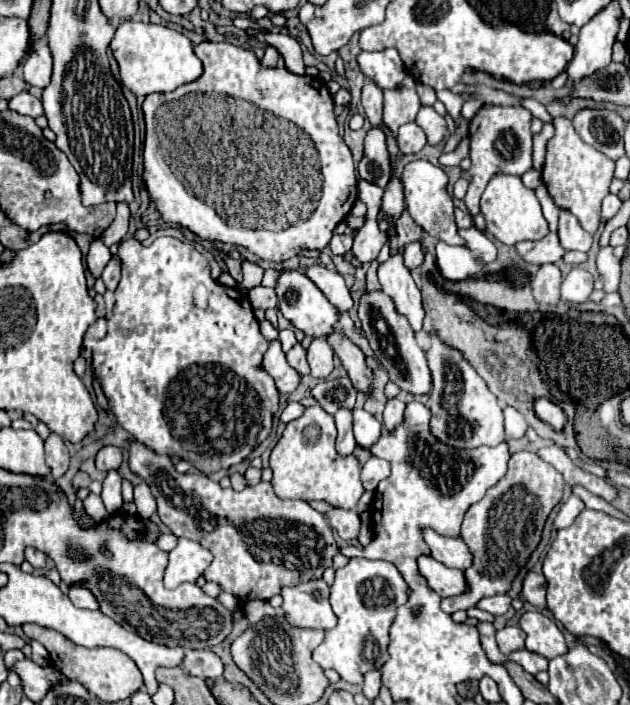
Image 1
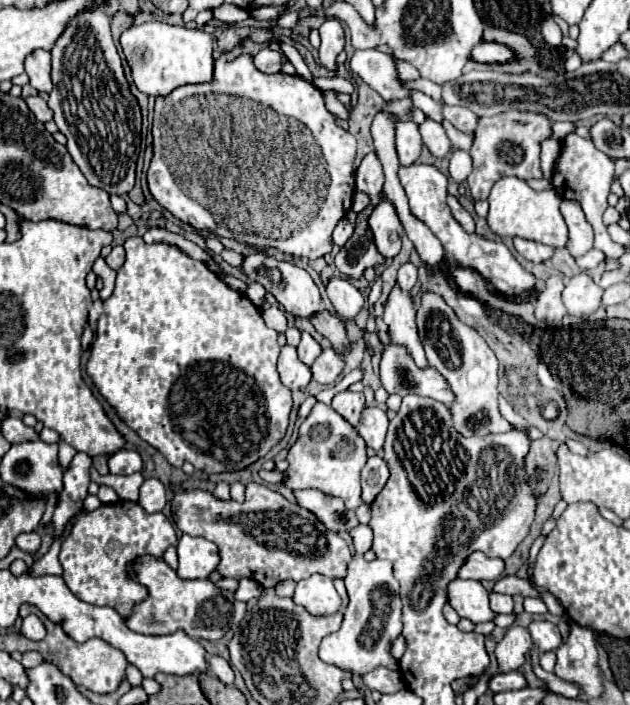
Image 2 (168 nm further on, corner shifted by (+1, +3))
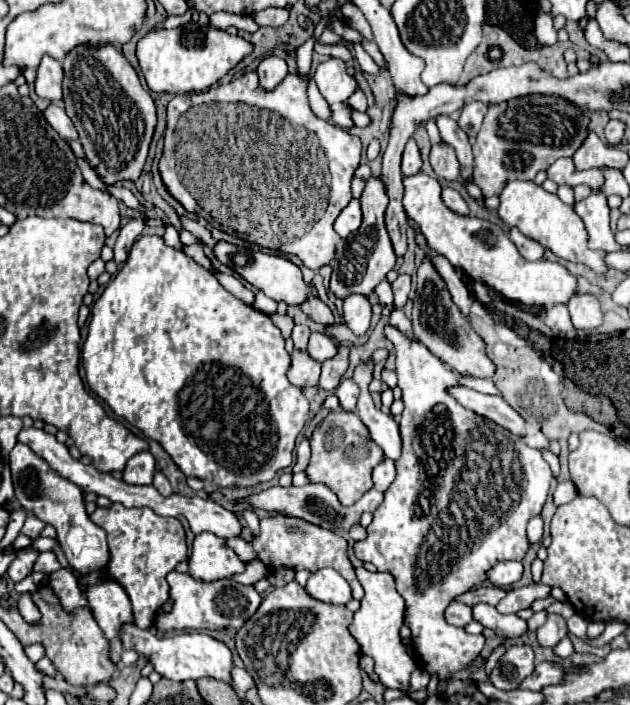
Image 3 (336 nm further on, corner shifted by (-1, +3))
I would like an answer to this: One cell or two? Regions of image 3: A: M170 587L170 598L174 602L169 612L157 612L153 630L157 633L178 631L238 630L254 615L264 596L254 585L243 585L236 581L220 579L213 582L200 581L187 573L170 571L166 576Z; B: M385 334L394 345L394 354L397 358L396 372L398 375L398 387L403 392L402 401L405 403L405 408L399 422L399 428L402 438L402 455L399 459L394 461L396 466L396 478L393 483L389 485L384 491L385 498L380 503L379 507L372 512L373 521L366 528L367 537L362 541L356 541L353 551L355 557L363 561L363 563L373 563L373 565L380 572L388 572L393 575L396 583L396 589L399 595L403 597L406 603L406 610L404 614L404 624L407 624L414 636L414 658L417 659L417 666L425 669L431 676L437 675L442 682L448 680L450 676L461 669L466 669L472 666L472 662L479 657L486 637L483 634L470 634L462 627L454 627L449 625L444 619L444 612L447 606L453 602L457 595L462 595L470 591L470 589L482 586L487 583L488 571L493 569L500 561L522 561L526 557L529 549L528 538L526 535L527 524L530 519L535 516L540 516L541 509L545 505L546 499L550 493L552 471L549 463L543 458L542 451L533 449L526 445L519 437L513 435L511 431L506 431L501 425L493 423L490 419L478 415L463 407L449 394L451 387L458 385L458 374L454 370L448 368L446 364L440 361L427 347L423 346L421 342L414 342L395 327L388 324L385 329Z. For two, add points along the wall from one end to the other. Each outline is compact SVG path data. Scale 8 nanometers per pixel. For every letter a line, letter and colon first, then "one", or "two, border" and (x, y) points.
A: one
B: one

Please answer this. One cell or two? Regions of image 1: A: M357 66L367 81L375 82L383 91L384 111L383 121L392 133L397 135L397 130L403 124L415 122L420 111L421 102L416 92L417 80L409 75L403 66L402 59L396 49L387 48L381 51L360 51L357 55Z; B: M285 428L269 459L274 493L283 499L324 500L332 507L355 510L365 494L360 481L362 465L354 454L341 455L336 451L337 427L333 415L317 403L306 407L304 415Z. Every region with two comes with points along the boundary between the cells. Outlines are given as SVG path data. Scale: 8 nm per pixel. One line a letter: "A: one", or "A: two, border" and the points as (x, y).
A: two, border (408, 74), (398, 88), (383, 91)
B: one

